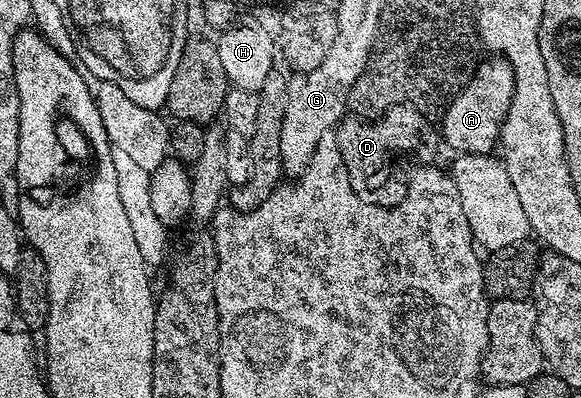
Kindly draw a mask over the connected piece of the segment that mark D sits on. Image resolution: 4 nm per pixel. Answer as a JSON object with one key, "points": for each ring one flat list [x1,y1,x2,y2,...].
{"points":[[404,104,392,106,386,114,374,120,364,120,358,116,344,117,333,133,341,148,341,160,345,160,345,172,349,172,349,184,359,199,367,204,390,207,398,204,405,196,405,186,391,180,391,161,395,154,412,154,420,158,420,163,436,161,441,147,441,134,436,123,415,106]]}

